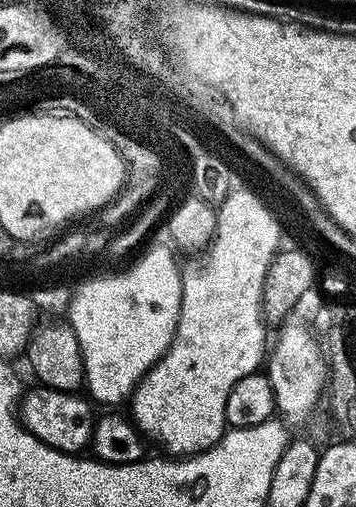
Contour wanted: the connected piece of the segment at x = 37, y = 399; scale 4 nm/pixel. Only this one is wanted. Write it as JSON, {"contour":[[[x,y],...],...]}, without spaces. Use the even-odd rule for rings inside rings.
{"contour":[[[35,385],[30,391],[31,388],[17,404],[17,414],[24,429],[33,433],[37,441],[45,441],[45,445],[66,455],[86,452],[91,445],[97,411],[91,408],[90,401],[83,396],[83,393],[58,391],[42,385]]]}

